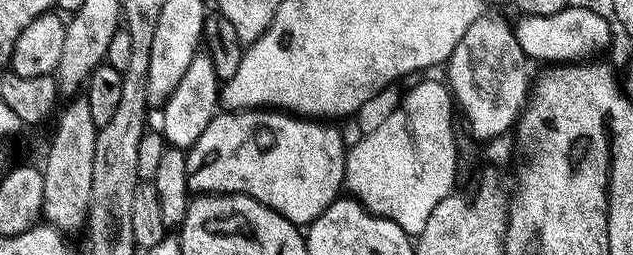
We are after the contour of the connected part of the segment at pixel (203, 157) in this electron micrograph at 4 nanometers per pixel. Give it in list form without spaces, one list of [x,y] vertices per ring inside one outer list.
[[[254,109],[252,111],[226,111],[214,115],[211,125],[203,129],[203,137],[195,141],[193,147],[187,151],[187,173],[189,174],[189,189],[193,193],[204,193],[207,195],[250,195],[255,201],[275,209],[287,221],[298,225],[308,225],[315,222],[333,202],[339,198],[345,187],[345,157],[347,154],[347,142],[341,136],[340,126],[334,125],[329,121],[318,121],[290,115],[280,109]]]

